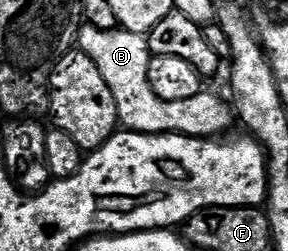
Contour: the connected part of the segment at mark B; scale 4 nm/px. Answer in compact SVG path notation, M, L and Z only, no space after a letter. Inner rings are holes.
M84 23L77 32L77 48L96 63L102 78L109 86L116 102L118 123L132 132L148 132L151 136L162 136L175 132L178 136L202 136L219 138L228 131L233 120L233 108L210 90L198 92L193 98L181 102L165 102L153 94L149 86L147 66L152 55L147 48L147 37L138 36L136 32L126 32L124 28L97 30L93 25ZM83 27L83 29L82 29ZM224 131L224 132L223 132ZM223 132L223 133L222 133Z

